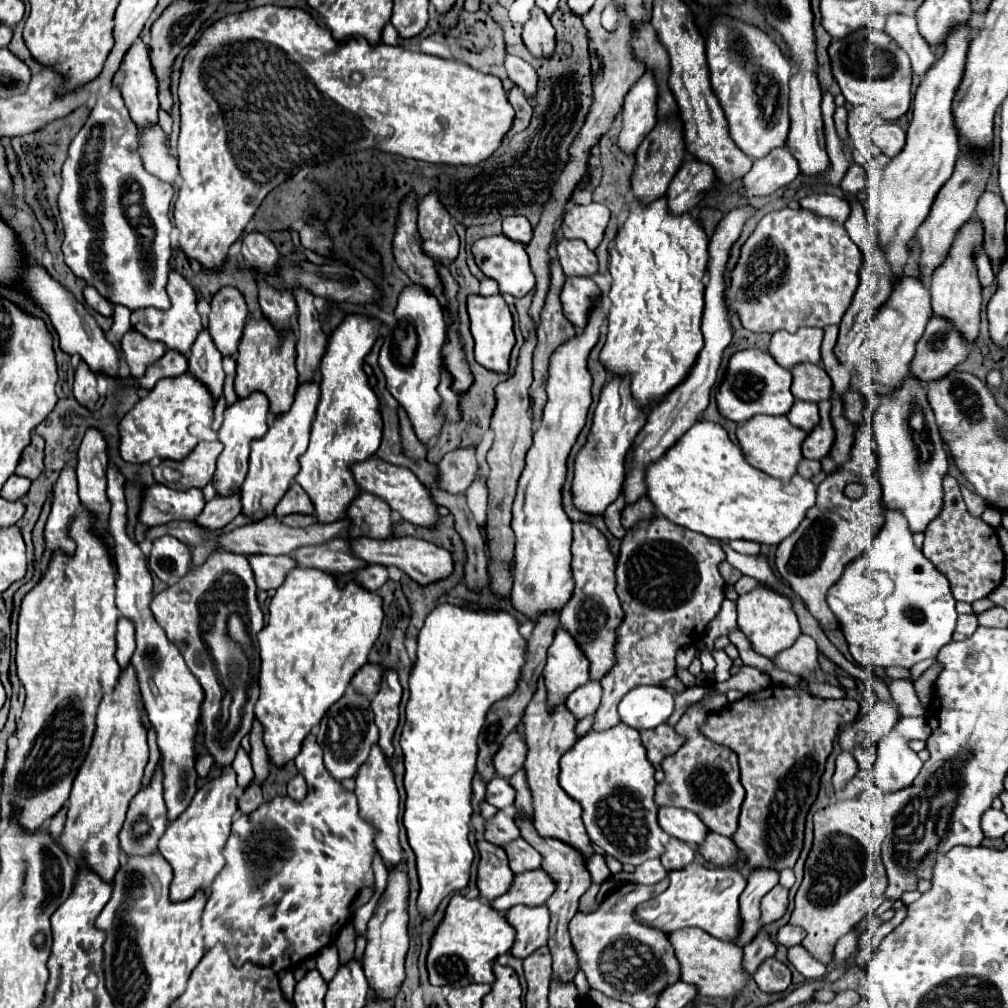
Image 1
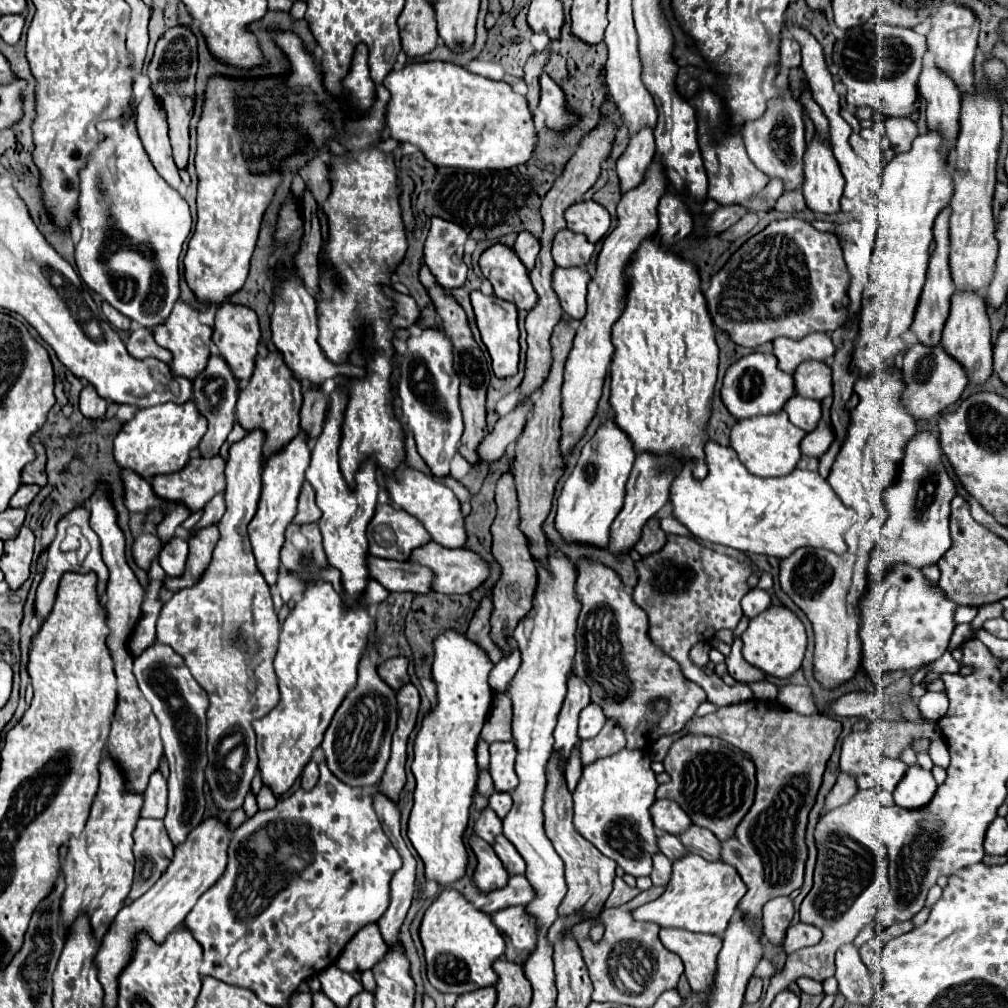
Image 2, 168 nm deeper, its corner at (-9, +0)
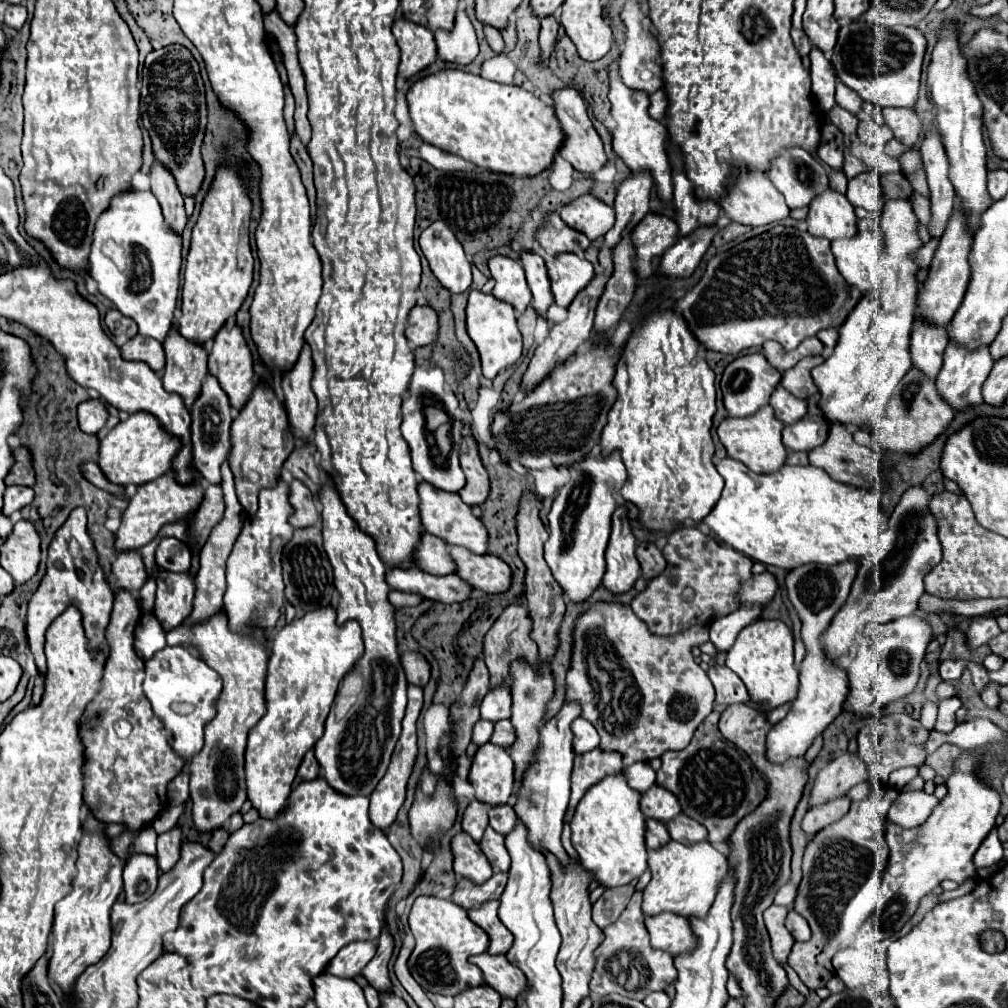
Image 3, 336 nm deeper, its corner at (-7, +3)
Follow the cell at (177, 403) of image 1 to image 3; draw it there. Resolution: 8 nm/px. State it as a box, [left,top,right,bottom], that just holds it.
[99,414,179,486]

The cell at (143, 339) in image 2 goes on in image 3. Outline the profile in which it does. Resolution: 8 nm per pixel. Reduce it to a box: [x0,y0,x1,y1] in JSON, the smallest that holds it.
[121,334,165,374]

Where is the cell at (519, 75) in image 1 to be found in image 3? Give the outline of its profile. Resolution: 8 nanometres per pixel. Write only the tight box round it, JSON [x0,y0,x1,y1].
[553,88,609,174]

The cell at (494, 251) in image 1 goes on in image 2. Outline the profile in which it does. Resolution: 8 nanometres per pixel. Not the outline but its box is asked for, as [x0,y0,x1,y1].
[479,243,537,309]

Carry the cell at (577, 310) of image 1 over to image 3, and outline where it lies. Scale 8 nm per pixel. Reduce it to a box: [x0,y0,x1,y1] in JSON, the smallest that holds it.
[547,254,593,308]

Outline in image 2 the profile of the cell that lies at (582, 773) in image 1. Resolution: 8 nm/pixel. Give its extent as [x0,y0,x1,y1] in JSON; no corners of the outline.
[573,747,659,877]

